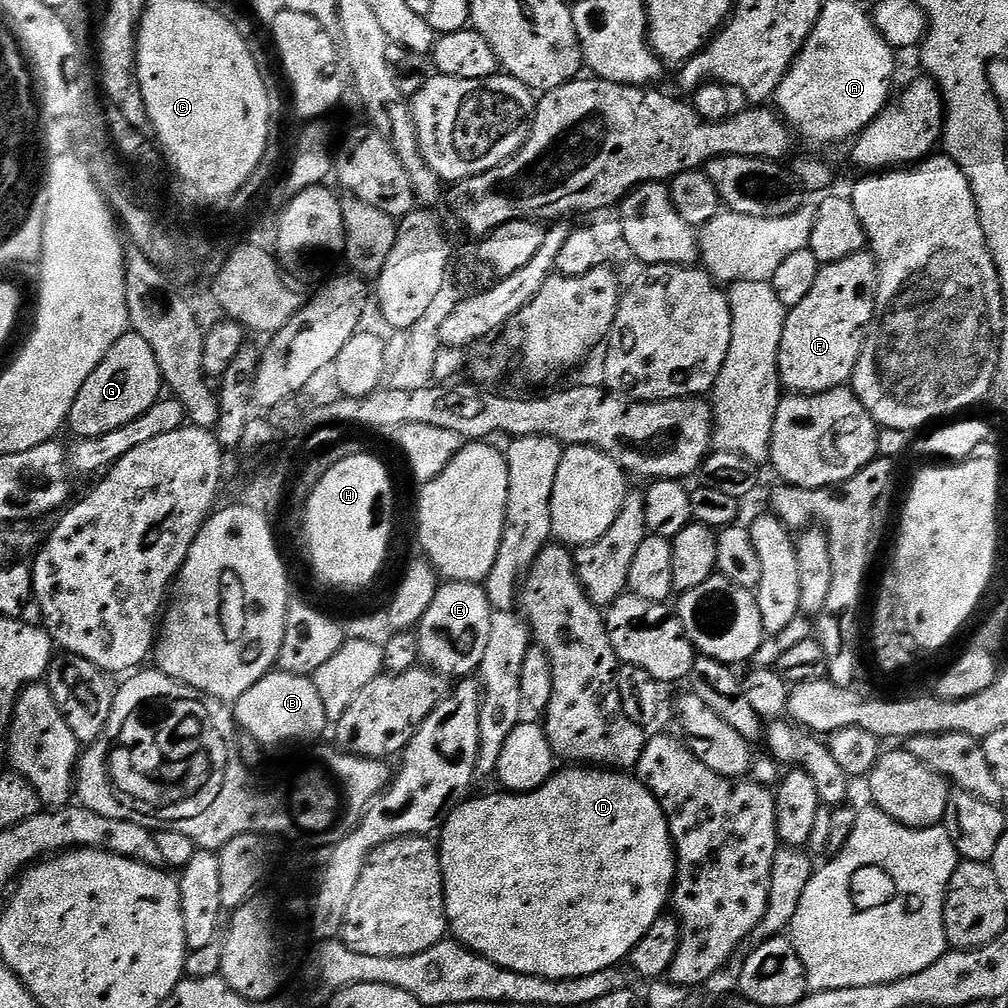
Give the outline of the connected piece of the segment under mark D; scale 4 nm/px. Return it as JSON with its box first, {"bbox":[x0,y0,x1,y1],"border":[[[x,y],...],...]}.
{"bbox":[438,766,678,980],"border":[[[568,766],[568,769],[557,771],[548,781],[540,788],[534,789],[533,792],[514,793],[507,790],[499,790],[493,796],[476,796],[465,799],[463,802],[456,805],[451,812],[448,813],[447,820],[442,825],[442,831],[439,833],[438,847],[440,850],[440,865],[444,871],[444,908],[448,912],[448,927],[451,935],[455,937],[459,943],[465,948],[470,948],[477,952],[480,956],[485,956],[486,959],[492,960],[498,966],[509,968],[515,972],[522,974],[534,974],[535,976],[545,976],[551,980],[568,980],[571,976],[589,976],[595,972],[615,969],[616,963],[619,960],[627,961],[631,957],[634,946],[638,946],[638,942],[652,926],[656,920],[661,919],[665,915],[664,907],[669,907],[670,897],[674,892],[674,885],[678,875],[678,853],[674,847],[672,838],[672,830],[668,827],[668,817],[664,815],[664,808],[660,805],[655,794],[642,783],[635,775],[629,774],[624,770],[605,770],[600,766]]]}

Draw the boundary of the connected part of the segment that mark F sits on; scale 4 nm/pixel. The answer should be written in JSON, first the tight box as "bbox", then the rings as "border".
{"bbox":[780,251,878,394],"border":[[[871,251],[855,252],[850,258],[823,265],[814,290],[789,311],[780,347],[781,385],[792,394],[845,387],[852,379],[862,351],[860,339],[864,327],[873,323],[877,312],[878,261]]]}

